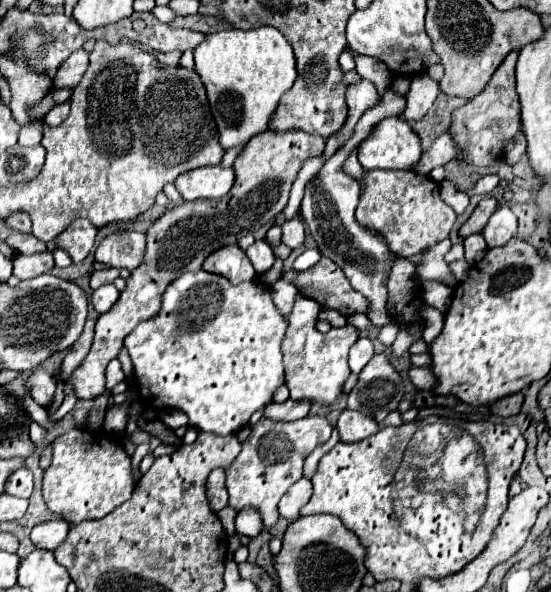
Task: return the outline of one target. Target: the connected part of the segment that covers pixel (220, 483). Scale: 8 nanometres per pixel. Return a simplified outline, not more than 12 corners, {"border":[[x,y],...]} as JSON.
{"border":[[225,470],[207,478],[207,498],[213,512],[227,506]]}

